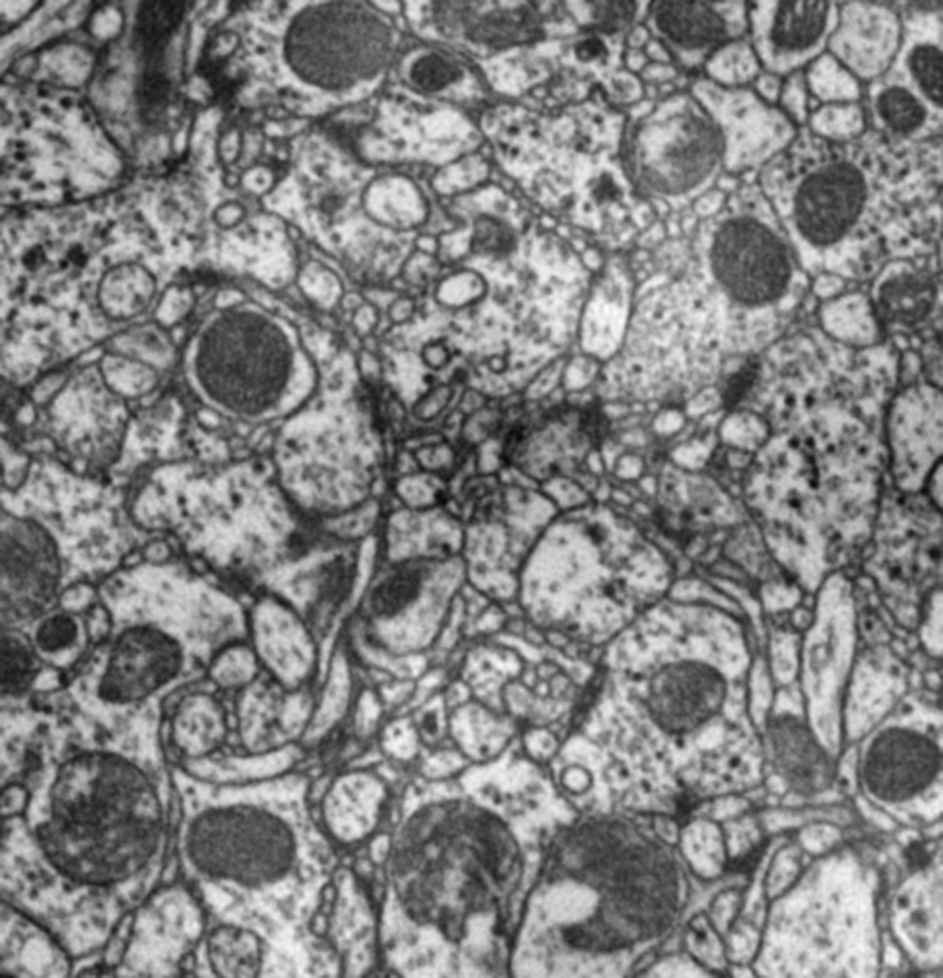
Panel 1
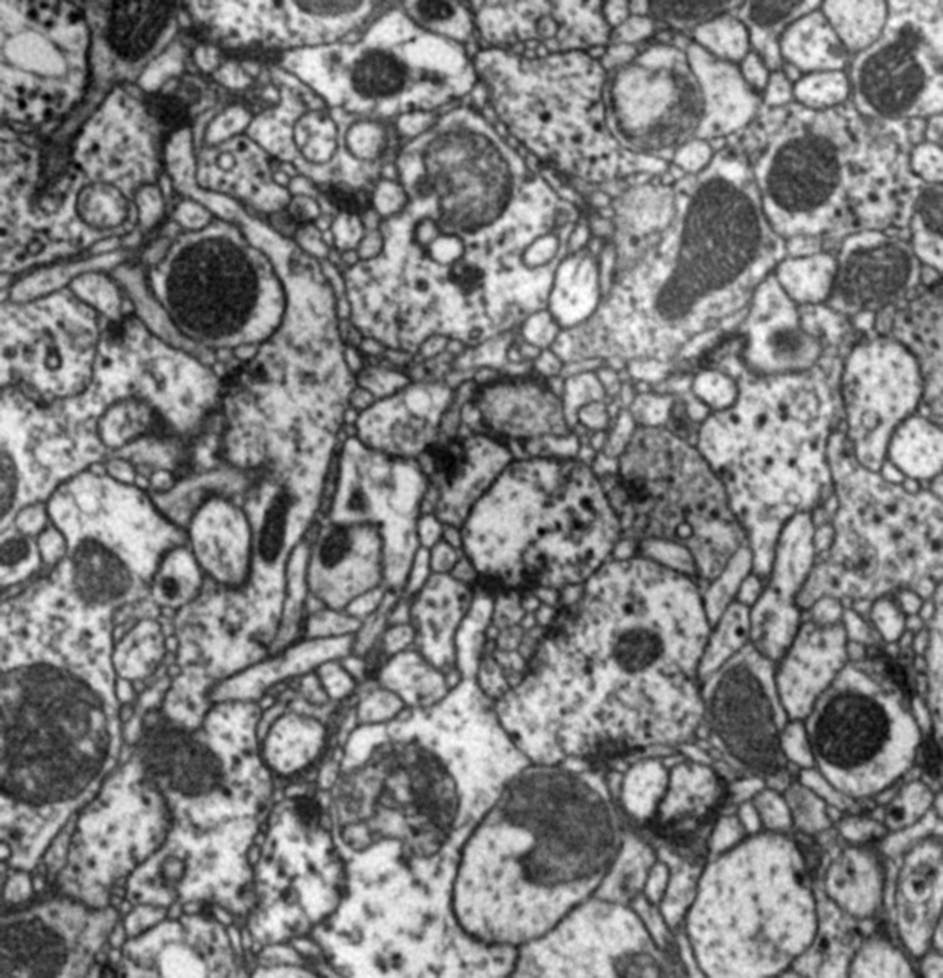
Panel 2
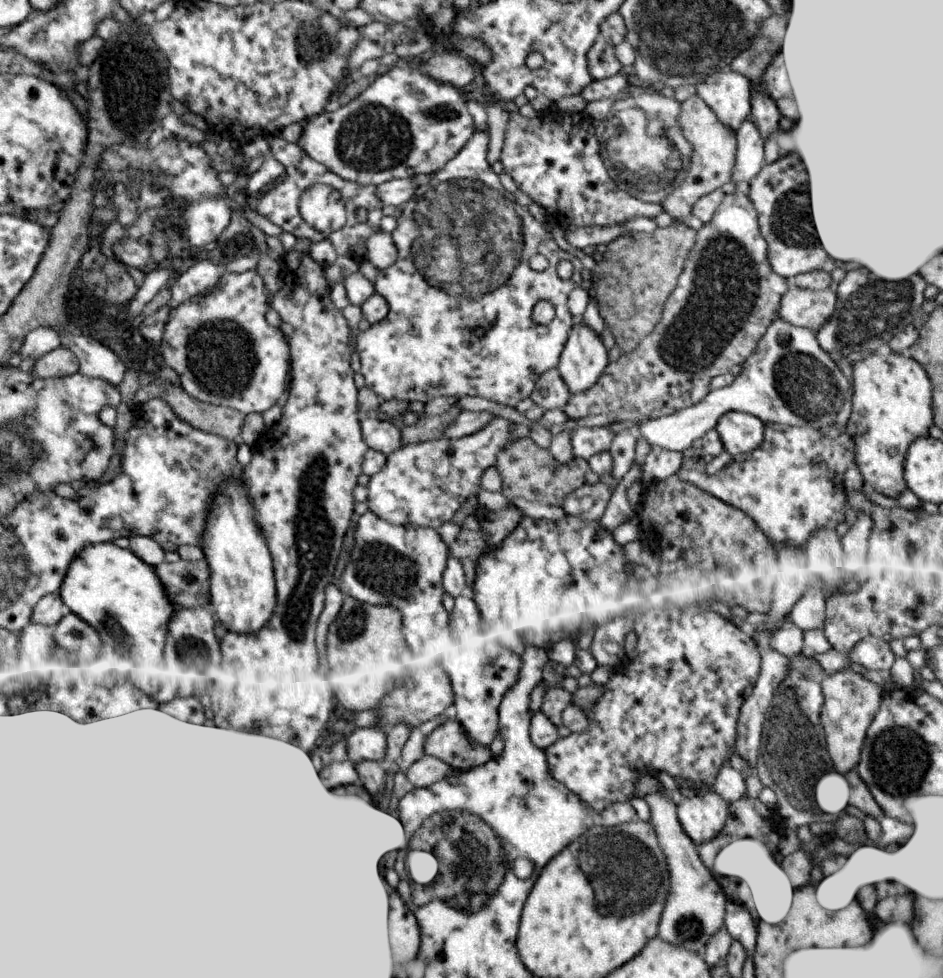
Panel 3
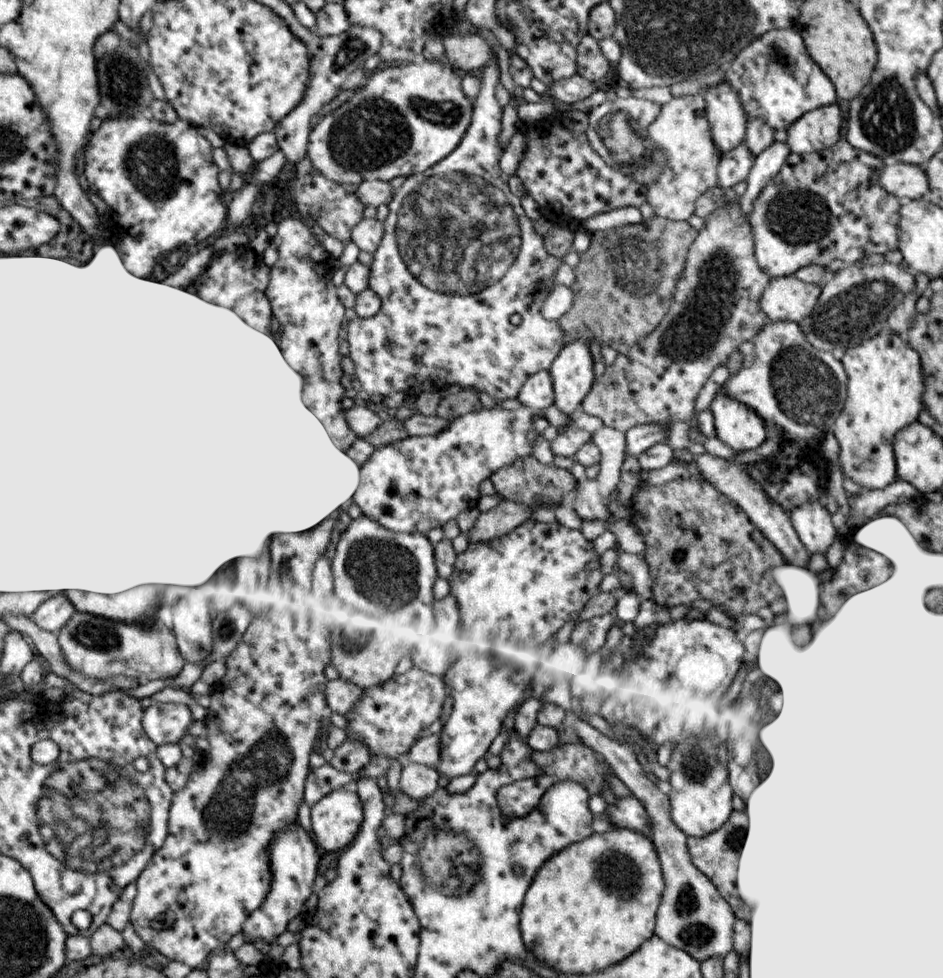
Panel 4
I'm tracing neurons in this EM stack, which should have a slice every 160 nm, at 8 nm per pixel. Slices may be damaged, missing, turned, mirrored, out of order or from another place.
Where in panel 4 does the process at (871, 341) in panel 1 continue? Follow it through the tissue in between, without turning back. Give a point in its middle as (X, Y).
(787, 300)

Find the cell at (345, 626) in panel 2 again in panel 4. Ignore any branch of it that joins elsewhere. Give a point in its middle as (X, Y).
(342, 696)

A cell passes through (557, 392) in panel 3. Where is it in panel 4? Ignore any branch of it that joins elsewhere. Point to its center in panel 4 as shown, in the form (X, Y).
(539, 392)

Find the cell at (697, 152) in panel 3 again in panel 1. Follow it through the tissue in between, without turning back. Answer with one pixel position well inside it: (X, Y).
(754, 131)

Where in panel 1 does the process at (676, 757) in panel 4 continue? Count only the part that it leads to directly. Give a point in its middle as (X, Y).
(703, 843)

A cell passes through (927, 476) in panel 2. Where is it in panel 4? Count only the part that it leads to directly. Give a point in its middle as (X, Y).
(922, 460)

